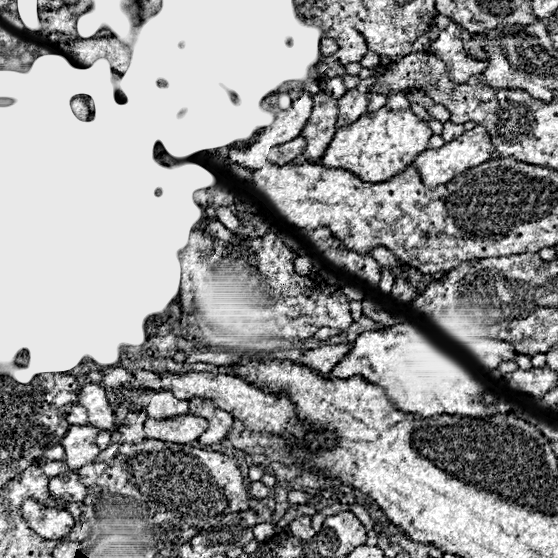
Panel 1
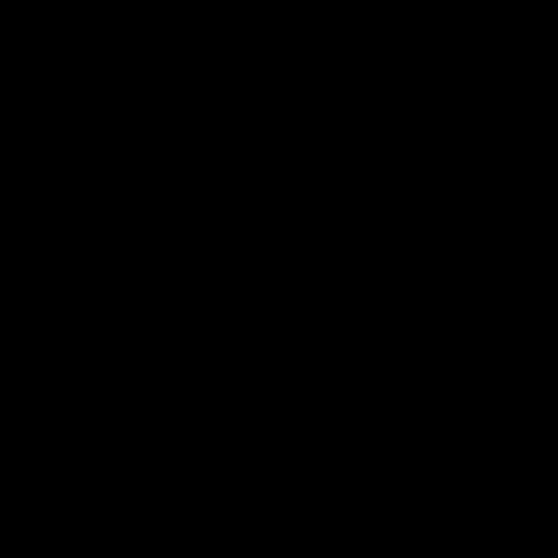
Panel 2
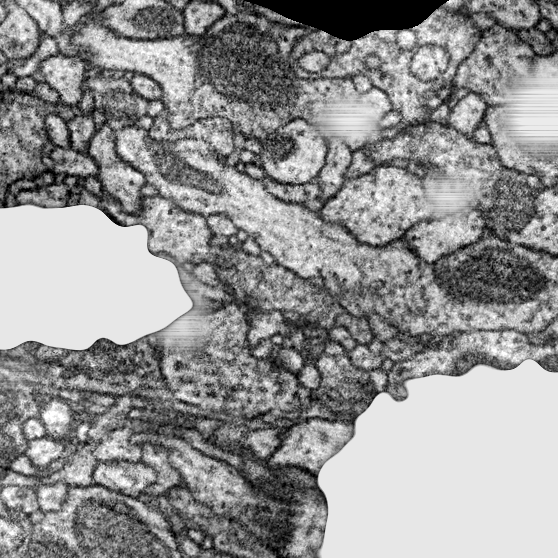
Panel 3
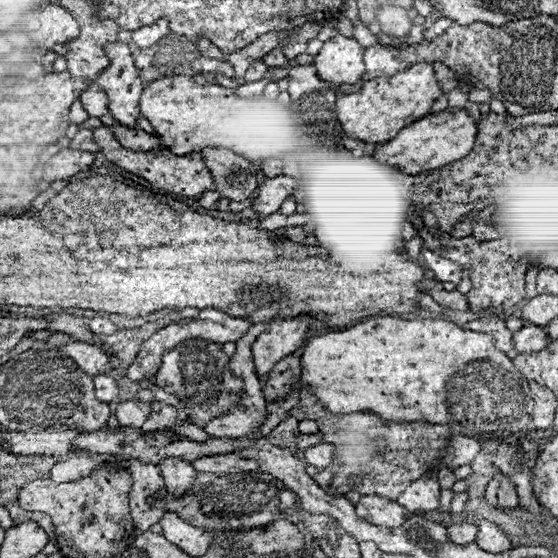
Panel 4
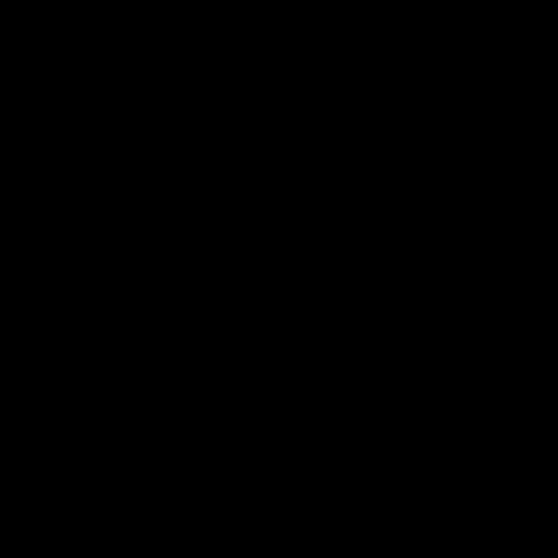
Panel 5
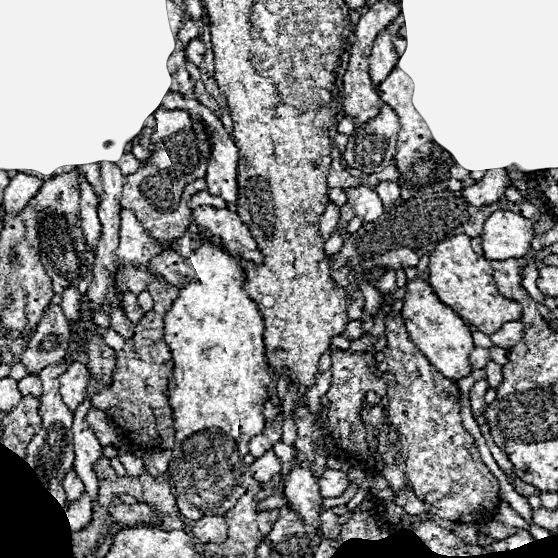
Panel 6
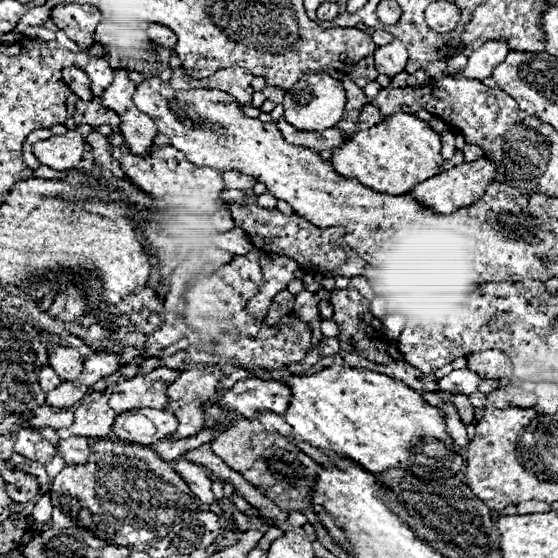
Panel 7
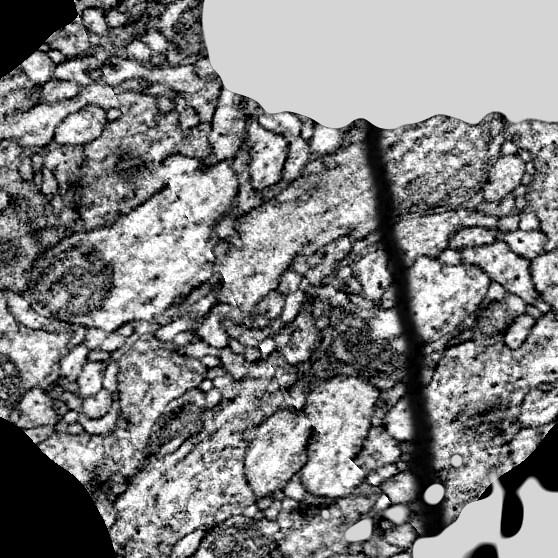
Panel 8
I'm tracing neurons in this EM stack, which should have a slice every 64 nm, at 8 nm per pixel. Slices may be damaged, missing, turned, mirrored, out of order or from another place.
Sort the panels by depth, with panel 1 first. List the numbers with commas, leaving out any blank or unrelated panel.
1, 3, 7, 8, 4, 6

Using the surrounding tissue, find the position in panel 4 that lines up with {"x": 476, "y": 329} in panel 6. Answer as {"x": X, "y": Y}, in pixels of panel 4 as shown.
{"x": 429, "y": 107}

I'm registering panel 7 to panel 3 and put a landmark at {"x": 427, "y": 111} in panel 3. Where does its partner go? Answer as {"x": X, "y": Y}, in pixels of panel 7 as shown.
{"x": 445, "y": 62}

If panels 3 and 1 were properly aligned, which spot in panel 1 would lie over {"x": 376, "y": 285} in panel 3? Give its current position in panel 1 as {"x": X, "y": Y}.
{"x": 384, "y": 220}

